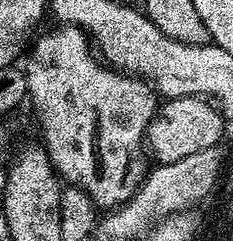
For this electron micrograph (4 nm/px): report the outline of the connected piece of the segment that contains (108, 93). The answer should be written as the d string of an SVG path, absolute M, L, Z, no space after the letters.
M71 24L55 26L52 32L37 40L26 53L25 71L29 104L35 107L35 116L43 131L42 147L46 148L56 173L68 185L83 188L96 209L118 208L139 189L149 171L145 137L157 111L157 93L146 80L117 72L100 62L87 33Z

